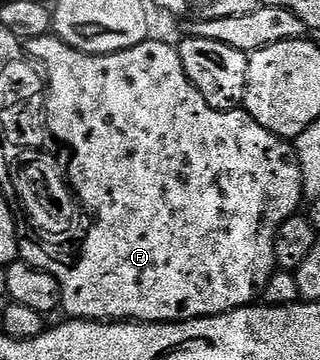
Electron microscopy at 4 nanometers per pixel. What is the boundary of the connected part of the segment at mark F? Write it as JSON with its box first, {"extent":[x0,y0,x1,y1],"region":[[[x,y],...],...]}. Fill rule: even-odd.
{"extent":[24,36,303,324],"region":[[[46,36],[43,38],[31,38],[24,43],[25,53],[29,55],[34,63],[39,64],[43,71],[44,77],[47,79],[47,97],[45,99],[45,116],[44,123],[48,133],[61,134],[61,138],[69,138],[69,142],[73,142],[73,147],[77,149],[77,158],[73,161],[73,182],[77,182],[77,190],[81,190],[81,198],[85,198],[85,202],[89,202],[89,207],[93,209],[93,214],[97,214],[97,226],[93,229],[93,235],[89,237],[89,250],[85,250],[85,261],[81,261],[73,270],[57,270],[57,283],[61,289],[61,305],[62,311],[66,310],[68,317],[73,320],[82,322],[123,322],[132,320],[135,322],[143,322],[152,324],[154,322],[190,322],[192,318],[211,318],[214,314],[225,314],[228,310],[237,310],[241,306],[254,305],[262,297],[265,285],[269,277],[274,274],[277,261],[275,260],[275,236],[277,229],[288,220],[290,216],[298,213],[303,206],[303,180],[299,172],[299,160],[297,159],[296,149],[286,139],[275,136],[271,132],[267,132],[267,128],[263,128],[244,109],[223,111],[211,108],[211,104],[207,104],[207,100],[203,100],[203,96],[199,96],[199,92],[187,80],[187,72],[183,72],[183,60],[179,56],[177,46],[171,44],[168,46],[165,42],[153,42],[154,40],[146,40],[140,42],[135,48],[124,50],[123,52],[115,52],[114,54],[84,54],[75,48],[68,46],[62,38],[56,36]]]}

